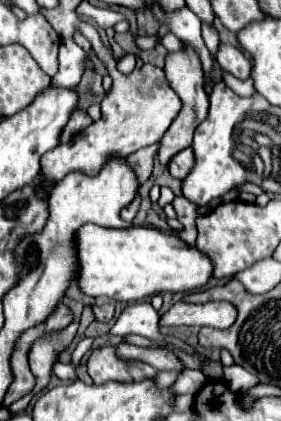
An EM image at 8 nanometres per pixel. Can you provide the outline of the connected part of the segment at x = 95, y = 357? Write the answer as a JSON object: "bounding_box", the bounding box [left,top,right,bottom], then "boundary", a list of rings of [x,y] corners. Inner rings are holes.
{"bounding_box":[87,346,157,384],"boundary":[[[103,346],[93,350],[87,360],[87,370],[95,384],[103,384],[109,380],[135,382],[135,380],[157,376],[157,370],[153,370],[153,366],[149,364],[119,358],[115,354],[115,346]]]}

